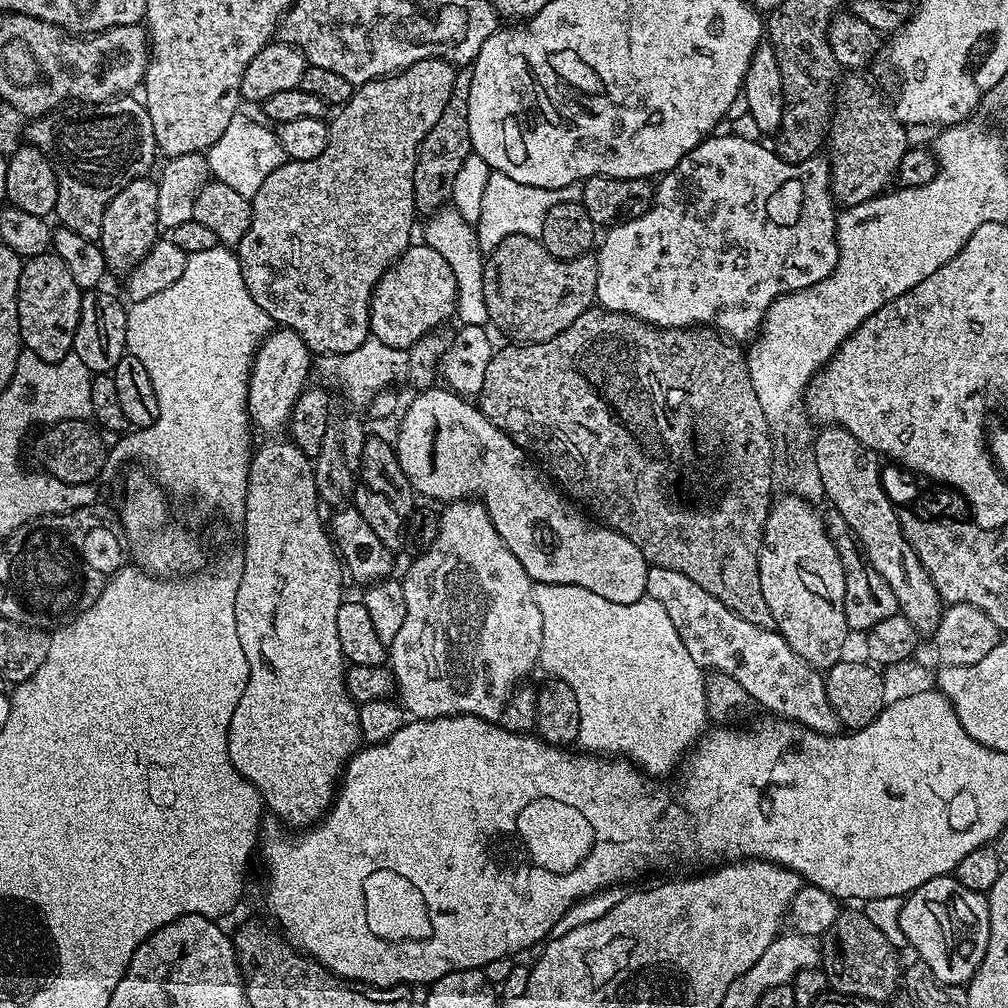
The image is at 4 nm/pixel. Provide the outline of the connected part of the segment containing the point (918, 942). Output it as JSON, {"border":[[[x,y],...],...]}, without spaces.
{"border":[[[955,875],[936,876],[909,892],[900,908],[900,932],[924,964],[943,984],[967,985],[986,954],[990,938],[988,898],[983,892],[966,890]]]}

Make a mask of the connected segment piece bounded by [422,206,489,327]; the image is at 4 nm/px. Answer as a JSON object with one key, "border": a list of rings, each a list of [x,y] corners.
{"border":[[[446,206],[433,213],[427,220],[423,241],[438,251],[454,271],[456,286],[456,318],[461,325],[483,326],[489,323],[489,314],[484,296],[483,270],[485,255],[479,246],[475,227],[465,222],[455,208]]]}

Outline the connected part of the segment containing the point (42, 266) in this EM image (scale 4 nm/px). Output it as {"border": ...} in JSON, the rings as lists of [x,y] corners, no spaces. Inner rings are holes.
{"border":[[[49,250],[23,261],[18,282],[18,326],[23,347],[53,364],[72,352],[74,334],[80,321],[82,289],[74,282],[66,262]]]}

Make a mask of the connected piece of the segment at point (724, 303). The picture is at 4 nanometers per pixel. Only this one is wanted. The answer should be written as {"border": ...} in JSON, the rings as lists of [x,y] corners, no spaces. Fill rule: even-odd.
{"border":[[[713,134],[698,146],[694,146],[694,150],[690,150],[690,154],[686,154],[686,158],[678,162],[678,166],[674,166],[659,177],[654,188],[652,205],[648,207],[646,214],[621,224],[613,224],[605,231],[608,232],[605,236],[603,233],[598,251],[595,253],[597,262],[595,303],[599,307],[605,308],[608,312],[624,312],[636,320],[645,320],[656,328],[707,326],[723,334],[729,341],[748,342],[759,333],[760,323],[776,299],[802,290],[806,286],[814,286],[814,282],[822,282],[822,278],[826,278],[834,270],[838,262],[836,245],[838,205],[830,191],[829,161],[823,155],[817,154],[811,156],[806,162],[791,164],[776,155],[771,147],[763,148],[760,140],[747,140],[731,134],[720,135]]]}

